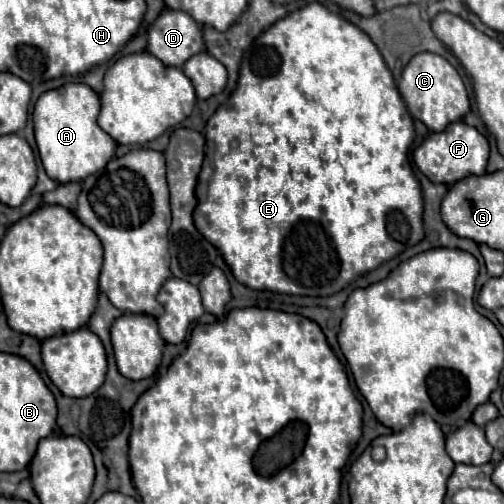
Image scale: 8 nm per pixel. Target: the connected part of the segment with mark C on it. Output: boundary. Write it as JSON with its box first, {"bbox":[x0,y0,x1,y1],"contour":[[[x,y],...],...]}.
{"bbox":[398,52,470,132],"contour":[[[432,52],[416,54],[408,62],[408,66],[404,68],[402,78],[398,82],[398,90],[400,90],[400,96],[404,98],[410,114],[416,120],[422,120],[432,132],[442,132],[442,128],[446,128],[448,124],[462,120],[470,108],[468,92],[464,88],[460,74],[456,72],[456,68],[448,60],[444,60],[442,56],[432,54]]]}

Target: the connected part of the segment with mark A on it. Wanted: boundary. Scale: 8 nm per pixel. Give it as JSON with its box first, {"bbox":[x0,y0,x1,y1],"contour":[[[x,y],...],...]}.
{"bbox":[32,84,116,182],"contour":[[[64,84],[38,98],[32,112],[34,136],[42,166],[54,182],[82,182],[86,176],[102,170],[112,160],[116,142],[102,132],[102,128],[98,128],[98,112],[100,98],[86,84]]]}

